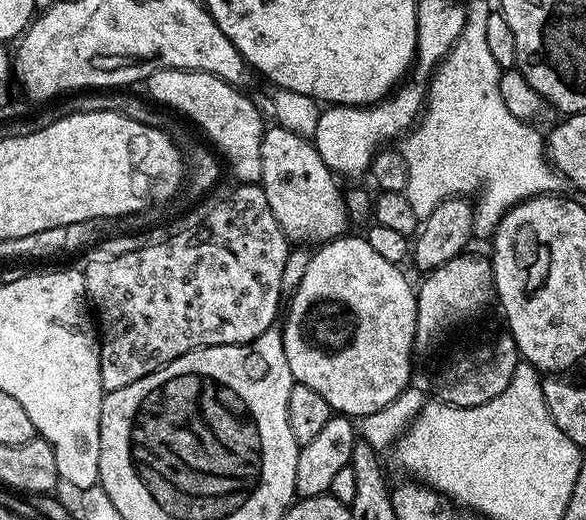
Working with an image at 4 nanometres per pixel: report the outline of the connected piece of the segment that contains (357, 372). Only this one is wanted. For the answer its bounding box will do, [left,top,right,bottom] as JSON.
[280,236,417,420]

